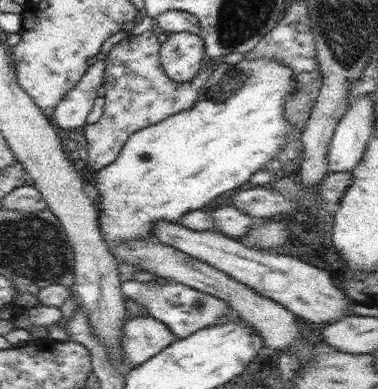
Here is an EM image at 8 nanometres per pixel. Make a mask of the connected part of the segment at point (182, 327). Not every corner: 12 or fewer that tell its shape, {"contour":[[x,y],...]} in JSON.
{"contour":[[122,283],[177,339],[233,310],[183,283]]}

